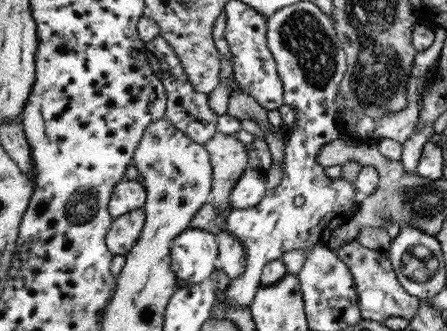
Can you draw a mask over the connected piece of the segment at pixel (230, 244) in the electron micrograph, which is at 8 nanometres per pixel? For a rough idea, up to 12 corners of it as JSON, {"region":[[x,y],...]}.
{"region":[[226,230],[216,238],[218,268],[231,280],[249,263],[243,244]]}

